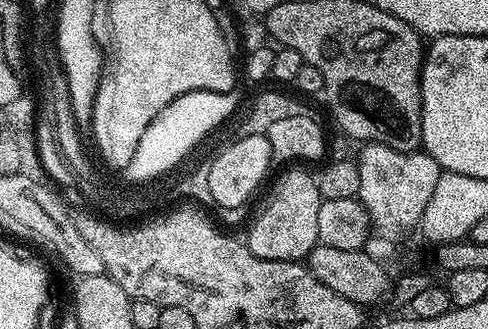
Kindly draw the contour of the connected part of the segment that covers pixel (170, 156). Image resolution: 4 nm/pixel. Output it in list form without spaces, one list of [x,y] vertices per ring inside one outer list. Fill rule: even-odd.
[[[191,94],[186,98],[176,98],[166,106],[158,118],[146,128],[142,139],[138,142],[136,158],[130,166],[130,175],[133,178],[147,178],[147,175],[158,174],[162,168],[172,166],[196,140],[198,136],[216,124],[228,110],[234,106],[236,96],[216,96],[216,94]]]

